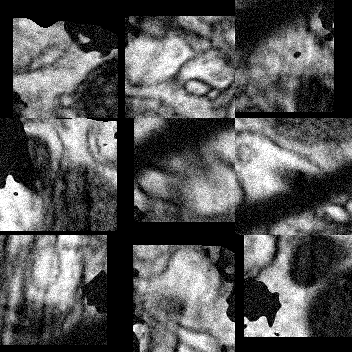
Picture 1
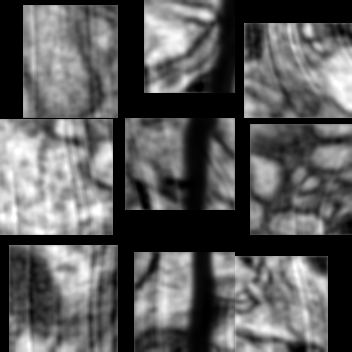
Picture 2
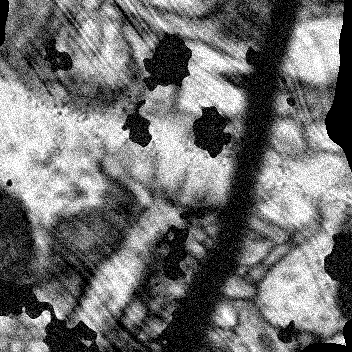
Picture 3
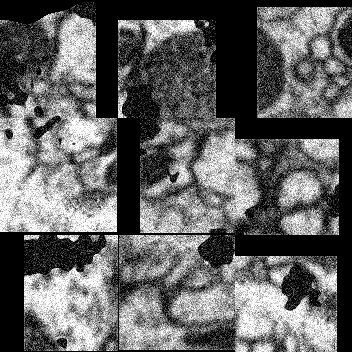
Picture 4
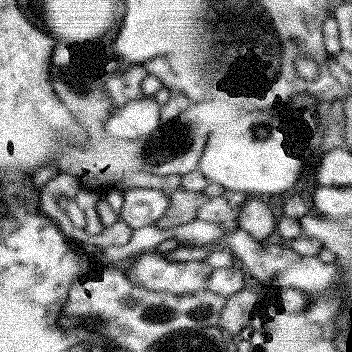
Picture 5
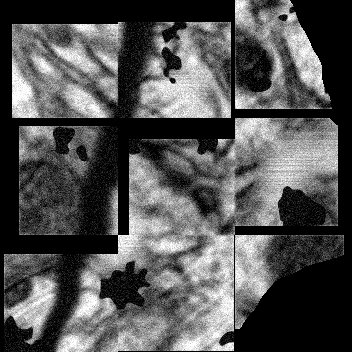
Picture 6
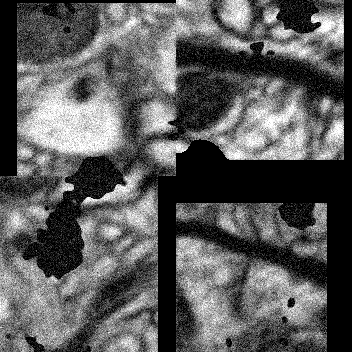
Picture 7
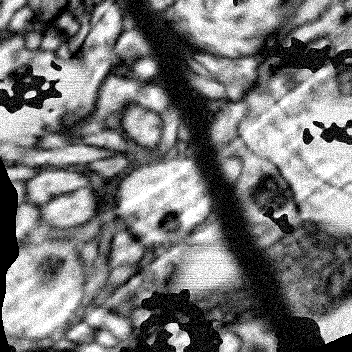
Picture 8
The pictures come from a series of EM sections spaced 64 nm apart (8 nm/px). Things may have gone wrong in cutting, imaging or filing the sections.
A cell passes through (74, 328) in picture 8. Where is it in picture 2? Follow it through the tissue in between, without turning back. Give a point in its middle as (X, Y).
(308, 30)

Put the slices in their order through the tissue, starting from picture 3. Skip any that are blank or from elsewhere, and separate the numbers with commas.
3, 1, 6, 2, 4, 7, 5, 8

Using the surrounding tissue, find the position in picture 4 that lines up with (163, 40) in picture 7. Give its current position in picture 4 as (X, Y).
(351, 96)

